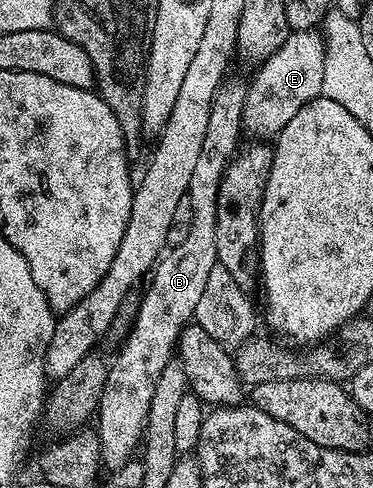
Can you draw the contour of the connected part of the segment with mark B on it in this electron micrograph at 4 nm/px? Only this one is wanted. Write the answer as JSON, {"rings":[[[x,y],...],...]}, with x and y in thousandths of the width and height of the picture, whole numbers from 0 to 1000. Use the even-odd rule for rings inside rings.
{"rings":[[[611,156],[590,174],[560,227],[560,256],[531,316],[531,332],[509,361],[499,395],[517,424],[517,457],[507,457],[507,482],[485,498],[456,504],[426,529],[405,578],[373,617],[362,660],[319,715],[319,725],[295,742],[279,799],[271,801],[260,844],[265,889],[265,943],[290,963],[324,957],[365,934],[383,902],[383,877],[394,871],[399,824],[432,760],[472,730],[485,678],[523,648],[523,631],[547,602],[560,555],[582,531],[582,400],[598,355],[643,303],[641,273],[654,270],[651,221],[665,168],[641,158]]]}

